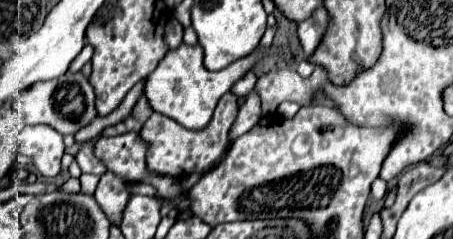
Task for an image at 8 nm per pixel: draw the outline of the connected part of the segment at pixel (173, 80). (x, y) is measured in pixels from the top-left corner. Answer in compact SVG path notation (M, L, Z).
M180 45L174 51L168 51L160 65L148 75L144 95L148 97L154 111L172 117L186 129L204 129L208 121L212 119L212 113L224 93L232 89L232 85L242 79L248 71L252 71L258 63L274 55L274 47L256 47L250 55L234 61L232 65L220 69L220 71L208 71L204 67L204 49L200 45Z

